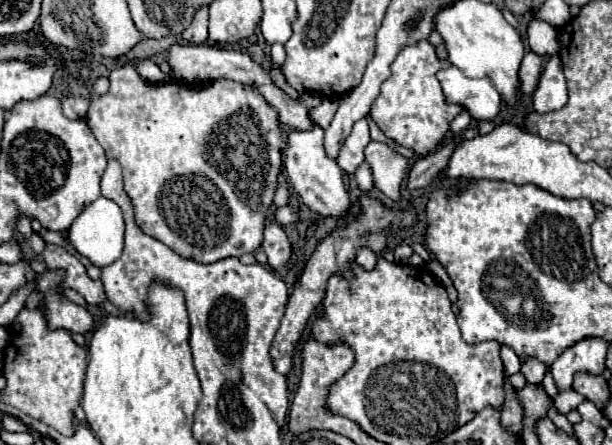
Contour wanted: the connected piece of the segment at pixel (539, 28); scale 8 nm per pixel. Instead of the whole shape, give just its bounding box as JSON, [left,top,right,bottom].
[527,17,559,57]

